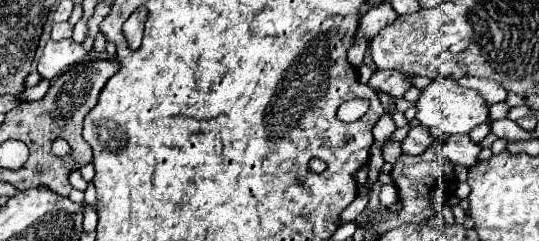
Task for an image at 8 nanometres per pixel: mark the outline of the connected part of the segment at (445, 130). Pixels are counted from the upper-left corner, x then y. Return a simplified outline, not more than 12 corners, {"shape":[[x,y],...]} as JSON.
{"shape":[[430,81],[416,119],[434,139],[470,133],[488,121],[474,89]]}

